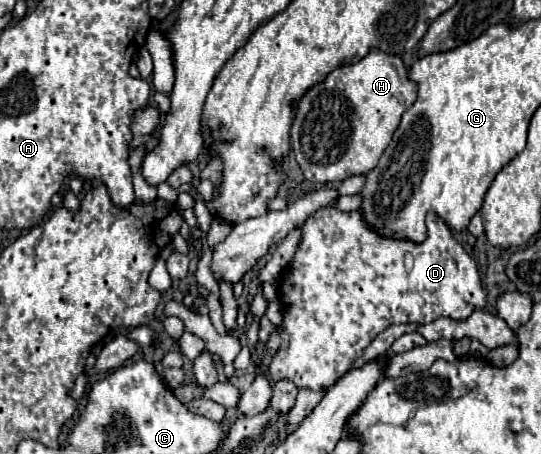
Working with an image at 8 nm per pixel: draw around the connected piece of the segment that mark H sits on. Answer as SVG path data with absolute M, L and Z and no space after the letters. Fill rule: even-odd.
M370 49L358 63L336 67L320 83L312 85L298 101L290 139L298 165L304 177L312 183L334 183L344 181L352 175L362 175L378 165L384 149L392 141L392 135L400 123L402 113L416 101L416 83L410 81L408 71L400 55L390 55L380 49Z

